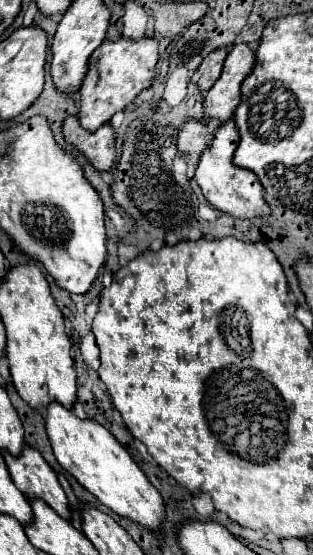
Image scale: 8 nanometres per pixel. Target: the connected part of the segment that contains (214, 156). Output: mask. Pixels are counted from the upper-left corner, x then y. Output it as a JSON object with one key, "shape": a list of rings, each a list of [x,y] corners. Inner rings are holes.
{"shape":[[[234,119],[222,123],[214,135],[210,149],[206,149],[200,159],[200,165],[196,169],[196,181],[206,201],[218,211],[234,219],[268,219],[270,207],[264,201],[264,189],[262,185],[258,185],[258,177],[254,177],[254,173],[250,173],[248,169],[242,169],[232,163],[232,155],[236,151],[238,141],[240,141],[240,135],[234,125]]]}

